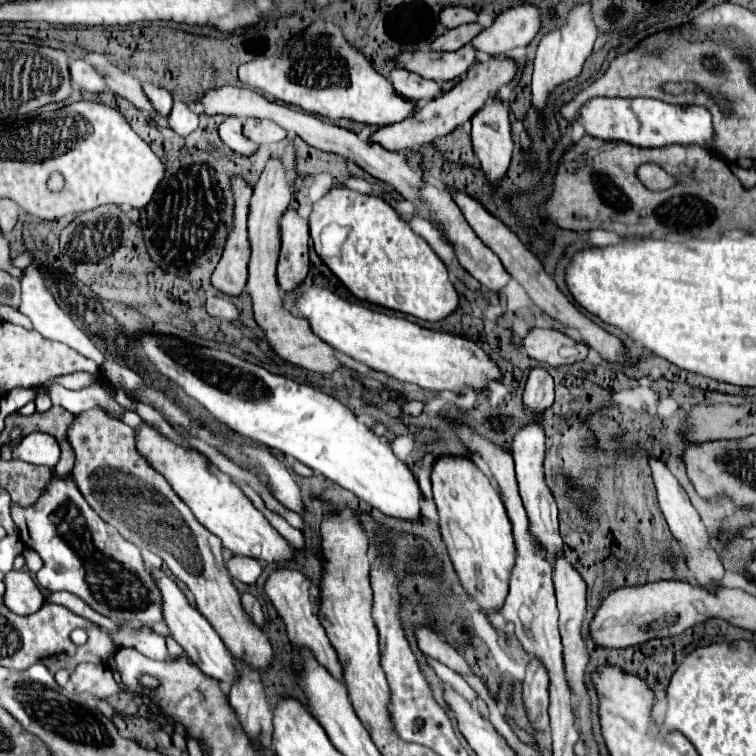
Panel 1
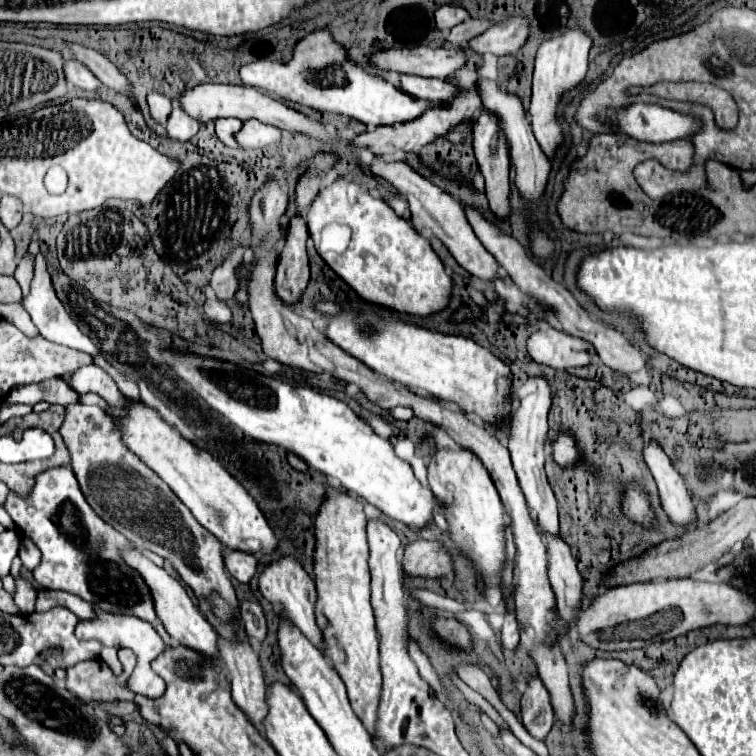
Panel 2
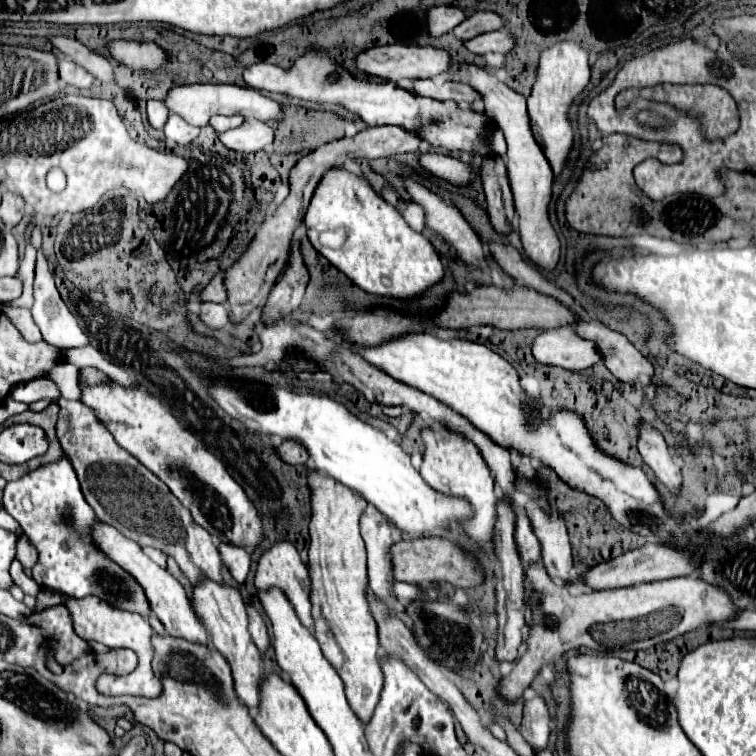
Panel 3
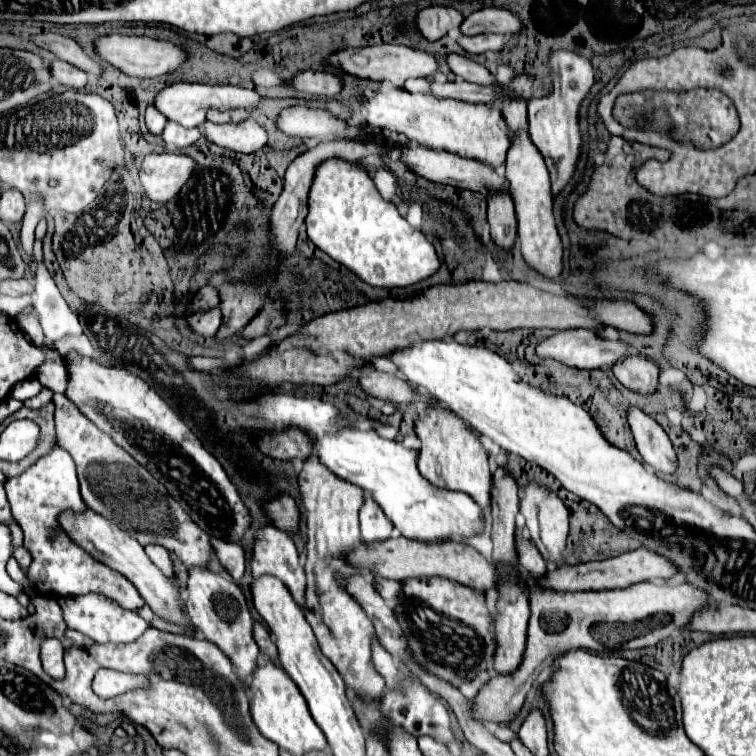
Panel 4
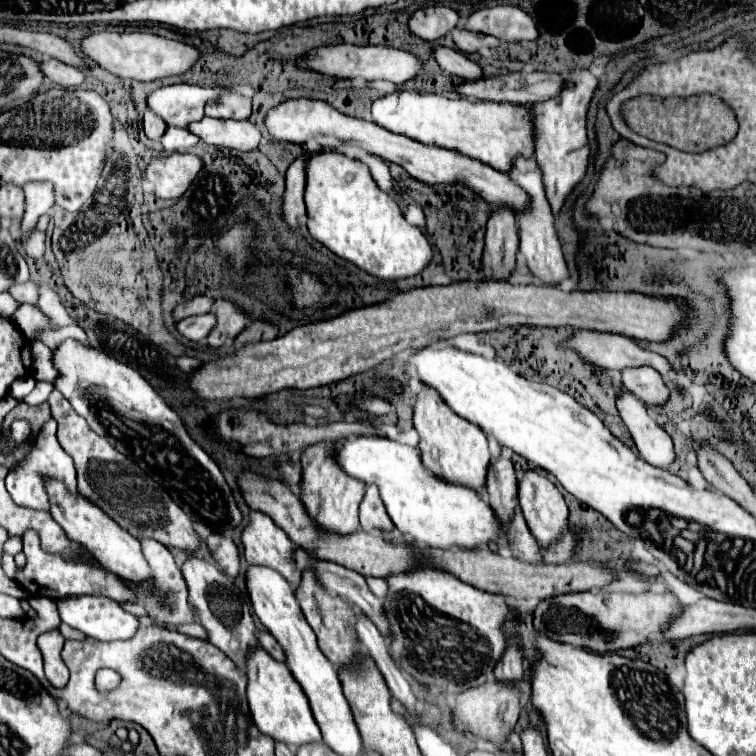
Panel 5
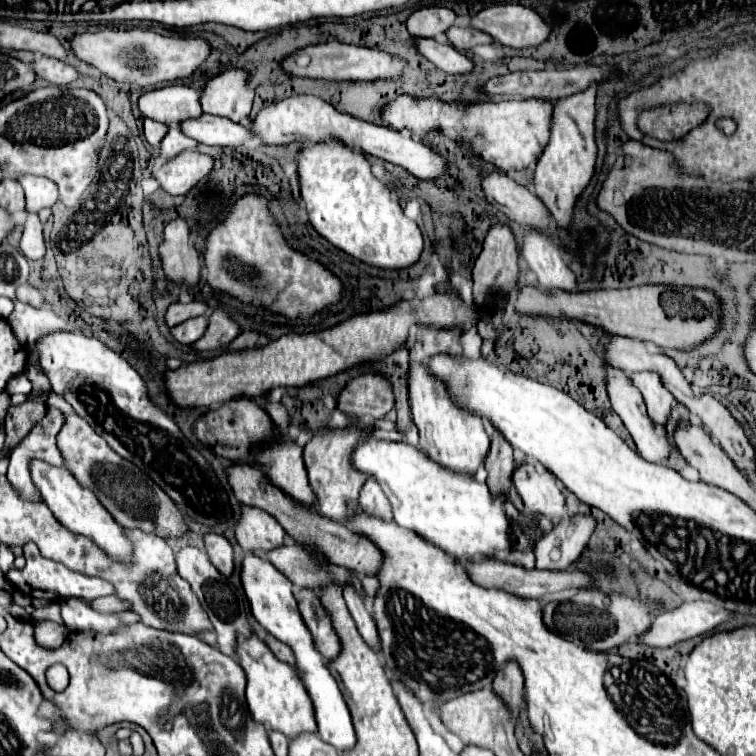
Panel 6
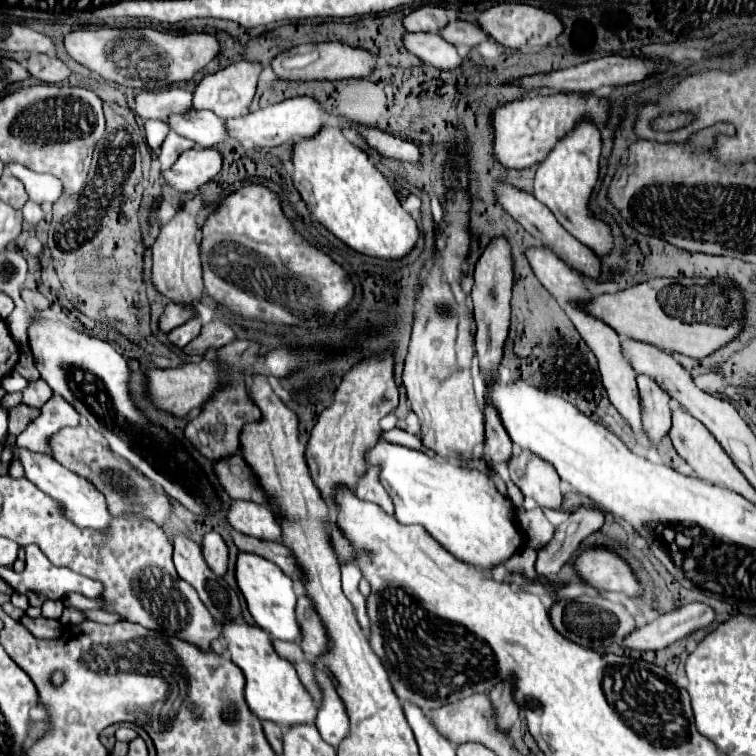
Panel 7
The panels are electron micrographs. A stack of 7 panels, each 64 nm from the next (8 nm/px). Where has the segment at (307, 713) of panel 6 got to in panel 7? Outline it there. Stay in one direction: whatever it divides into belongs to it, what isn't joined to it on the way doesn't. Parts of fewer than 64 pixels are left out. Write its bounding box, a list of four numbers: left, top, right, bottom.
[222,622,316,728]

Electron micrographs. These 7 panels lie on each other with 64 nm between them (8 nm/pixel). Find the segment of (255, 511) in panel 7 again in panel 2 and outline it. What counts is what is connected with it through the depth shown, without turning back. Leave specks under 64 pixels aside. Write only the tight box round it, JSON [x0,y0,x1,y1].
[260,558,324,654]

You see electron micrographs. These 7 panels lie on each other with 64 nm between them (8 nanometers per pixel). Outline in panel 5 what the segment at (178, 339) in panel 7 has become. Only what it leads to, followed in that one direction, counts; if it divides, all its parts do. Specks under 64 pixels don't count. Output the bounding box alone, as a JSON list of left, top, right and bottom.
[178,312,216,342]

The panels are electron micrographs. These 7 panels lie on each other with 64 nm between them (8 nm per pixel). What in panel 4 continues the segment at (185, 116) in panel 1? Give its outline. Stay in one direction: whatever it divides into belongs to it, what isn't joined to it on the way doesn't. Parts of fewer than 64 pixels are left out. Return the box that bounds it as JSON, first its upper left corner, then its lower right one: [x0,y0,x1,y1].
[162,122,202,148]

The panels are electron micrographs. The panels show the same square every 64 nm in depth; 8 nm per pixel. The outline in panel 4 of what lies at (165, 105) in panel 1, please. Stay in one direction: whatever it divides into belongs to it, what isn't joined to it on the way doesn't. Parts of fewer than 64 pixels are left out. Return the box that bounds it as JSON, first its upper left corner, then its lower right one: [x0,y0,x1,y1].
[146,104,166,136]

